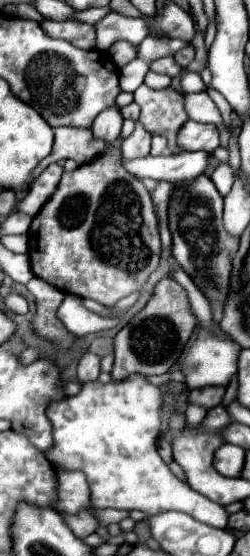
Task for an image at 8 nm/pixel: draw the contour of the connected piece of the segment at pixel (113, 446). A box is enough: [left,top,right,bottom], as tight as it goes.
[47,374,229,528]

